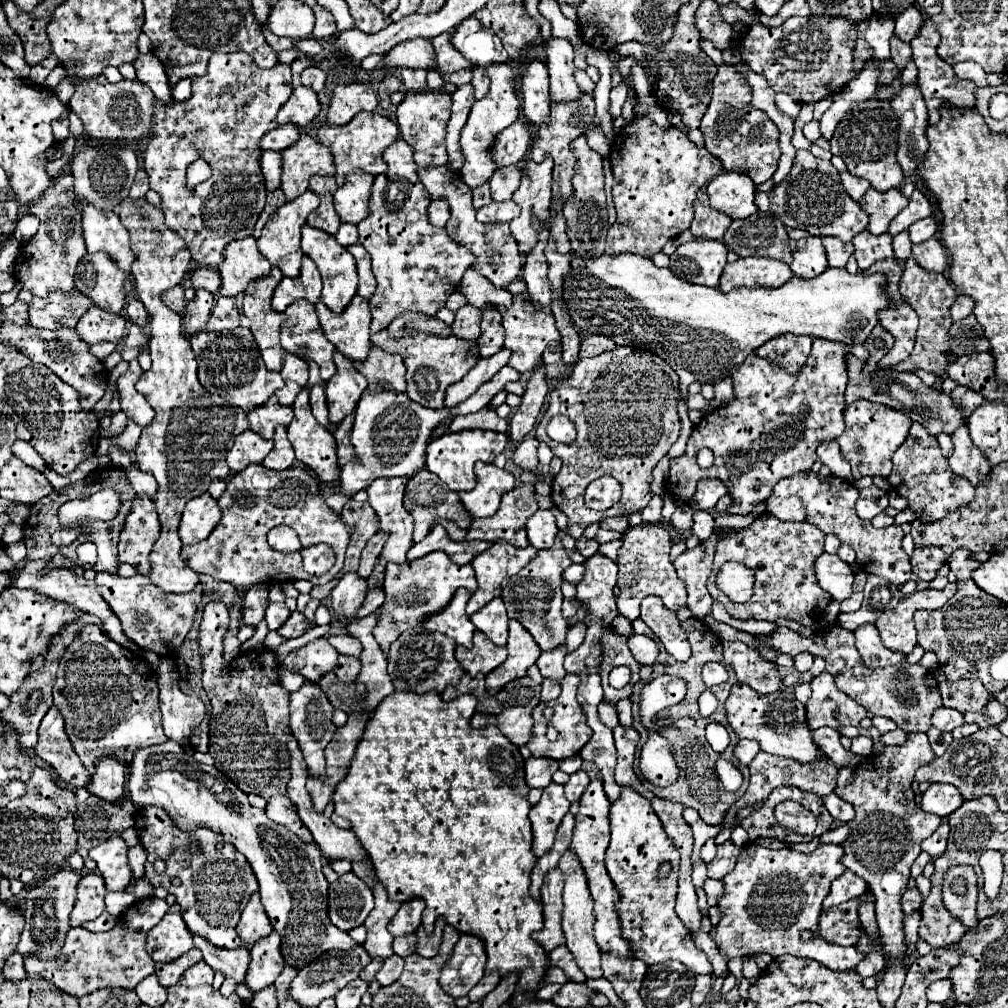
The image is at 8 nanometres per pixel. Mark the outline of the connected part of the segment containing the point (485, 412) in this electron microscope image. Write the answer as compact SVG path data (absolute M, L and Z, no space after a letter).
M483 408L475 414L467 414L467 416L457 416L451 426L449 432L461 432L461 430L493 430L493 432L507 432L509 422L499 418L491 408Z

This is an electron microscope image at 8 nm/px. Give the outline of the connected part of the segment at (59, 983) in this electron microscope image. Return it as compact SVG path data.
M145 898L137 904L133 904L127 914L119 918L115 928L93 934L85 928L69 928L65 936L65 944L61 948L61 956L57 960L39 960L33 958L33 954L25 954L25 970L27 974L43 976L49 982L53 982L59 990L65 990L71 996L85 996L99 988L135 988L143 978L155 972L155 962L145 950L145 938L147 932L161 922L161 918L167 912L167 902L161 898Z

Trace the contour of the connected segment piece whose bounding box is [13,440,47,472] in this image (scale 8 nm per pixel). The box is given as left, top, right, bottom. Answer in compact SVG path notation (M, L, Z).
M17 440L17 442L15 442L13 454L15 454L19 460L23 460L27 466L31 466L31 468L35 468L35 470L39 470L39 472L43 472L43 470L47 468L47 466L45 466L45 460L35 452L35 448L33 448L31 444L23 442L23 440Z

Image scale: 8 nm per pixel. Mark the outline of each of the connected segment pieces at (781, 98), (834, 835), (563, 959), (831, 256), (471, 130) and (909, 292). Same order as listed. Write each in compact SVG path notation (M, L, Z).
M777 94L775 96L775 104L777 104L777 108L781 110L781 112L785 112L785 114L789 114L789 116L797 116L797 112L799 112L799 104L797 102L793 102L793 98L789 98L787 94Z
M848 824L842 825L821 835L820 842L840 845L847 839L849 832L851 832L851 827Z
M557 946L557 950L551 950L549 958L551 958L551 964L561 968L573 982L585 982L585 974L581 972L573 954L569 954L569 950L565 946Z
M825 236L823 246L827 250L829 266L833 266L833 268L843 268L847 264L849 256L855 252L851 242L843 242L841 238L833 238L833 236Z
M495 64L495 66L489 66L485 68L489 78L491 78L491 88L487 92L485 98L477 100L471 108L471 114L469 114L469 120L461 132L461 150L463 150L463 156L465 156L465 164L461 168L461 180L471 186L471 188L477 188L479 184L487 182L491 178L491 174L495 172L495 164L493 164L493 158L491 158L491 150L489 146L493 144L493 136L501 130L505 130L507 126L511 126L519 114L521 114L521 102L519 102L519 96L515 92L515 72L511 70L509 64Z
M913 258L905 262L905 270L899 282L899 292L901 292L901 298L919 314L919 328L917 328L917 340L915 340L915 348L911 356L899 362L893 370L909 372L909 370L921 368L921 370L933 372L937 378L945 376L945 370L949 364L949 334L947 332L953 324L953 320L949 318L949 308L957 300L959 292L949 284L949 280L943 274L923 270L921 266L917 266Z

